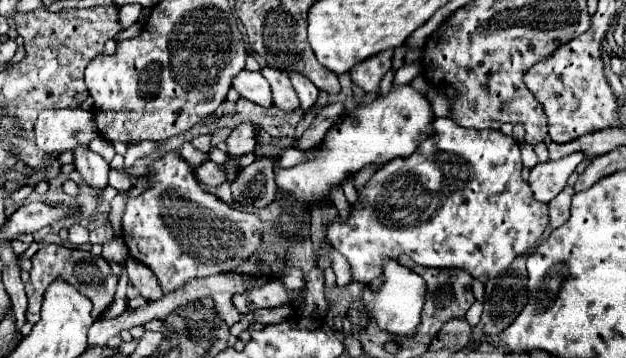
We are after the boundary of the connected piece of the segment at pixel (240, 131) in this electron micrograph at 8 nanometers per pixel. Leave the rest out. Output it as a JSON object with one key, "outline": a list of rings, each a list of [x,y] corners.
{"outline":[[[242,122],[240,126],[236,126],[226,140],[228,152],[232,156],[252,152],[254,146],[256,146],[256,132],[258,132],[258,126],[254,122]]]}

